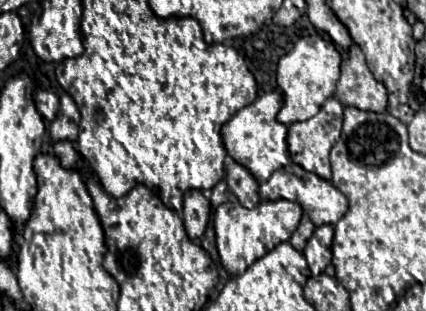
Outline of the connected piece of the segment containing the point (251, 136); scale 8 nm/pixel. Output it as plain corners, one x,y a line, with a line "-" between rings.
268,92
260,96
256,102
252,102
250,106
236,112
222,128
222,140
224,140
226,152
236,162
246,166
260,184
266,182
272,176
272,172
290,164
290,154
288,154
288,144
286,144
288,128
276,118
280,108
282,108
282,94

